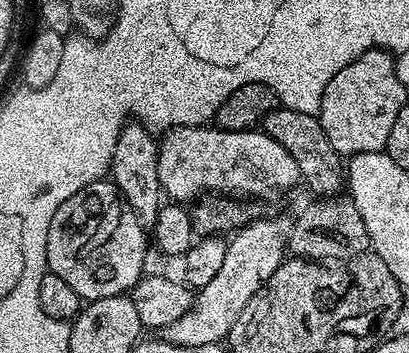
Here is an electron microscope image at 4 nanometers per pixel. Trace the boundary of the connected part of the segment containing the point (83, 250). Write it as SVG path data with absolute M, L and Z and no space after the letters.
M110 181L90 183L85 185L85 189L73 193L73 197L69 197L69 201L65 201L61 209L53 213L47 238L47 266L50 274L61 277L61 281L66 281L79 295L80 300L113 297L130 292L135 282L143 278L147 243L149 247L148 232L137 217L137 213L133 213L131 206L123 200L123 195L114 183Z

